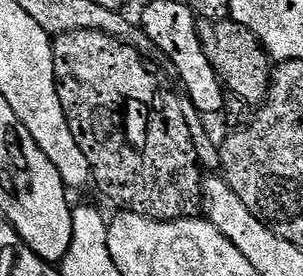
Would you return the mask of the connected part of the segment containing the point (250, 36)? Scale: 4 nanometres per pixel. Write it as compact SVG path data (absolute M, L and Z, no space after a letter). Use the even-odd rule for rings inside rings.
M231 19L227 21L200 21L196 26L198 39L210 67L214 67L220 76L220 84L229 94L251 107L259 106L268 97L268 88L272 82L274 62L264 49L263 40L257 30L248 29Z

